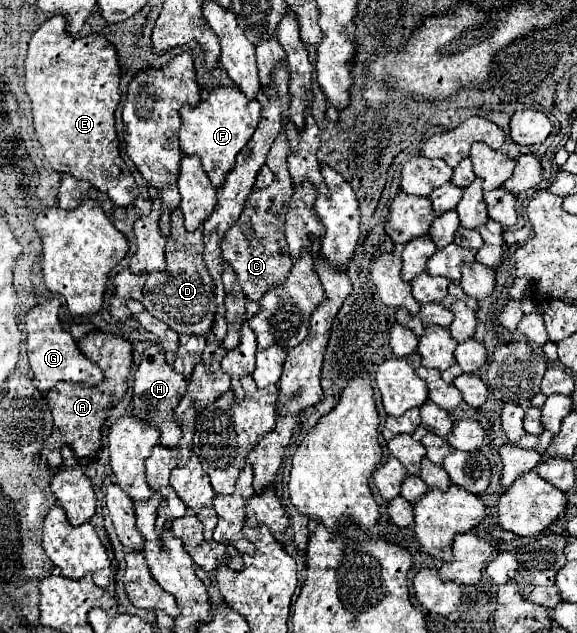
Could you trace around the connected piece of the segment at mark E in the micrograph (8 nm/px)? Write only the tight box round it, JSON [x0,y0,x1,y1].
[24,16,138,206]

